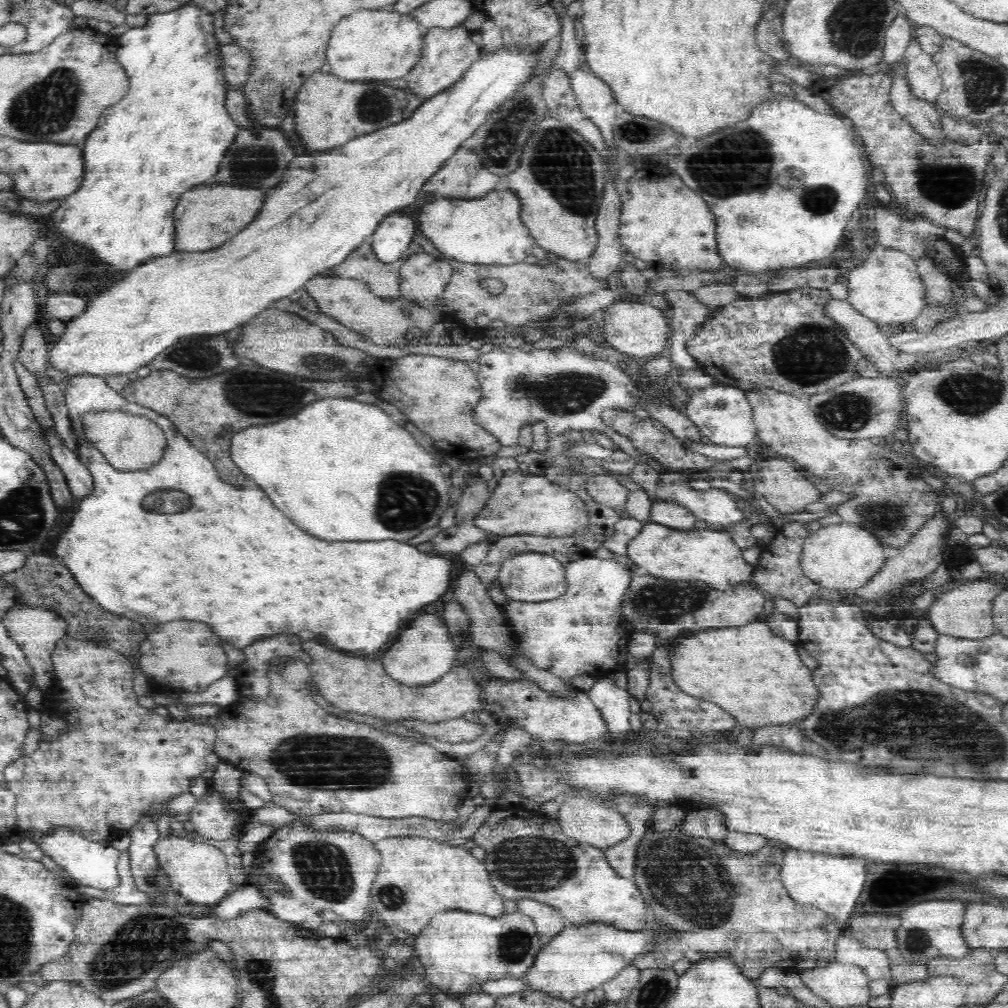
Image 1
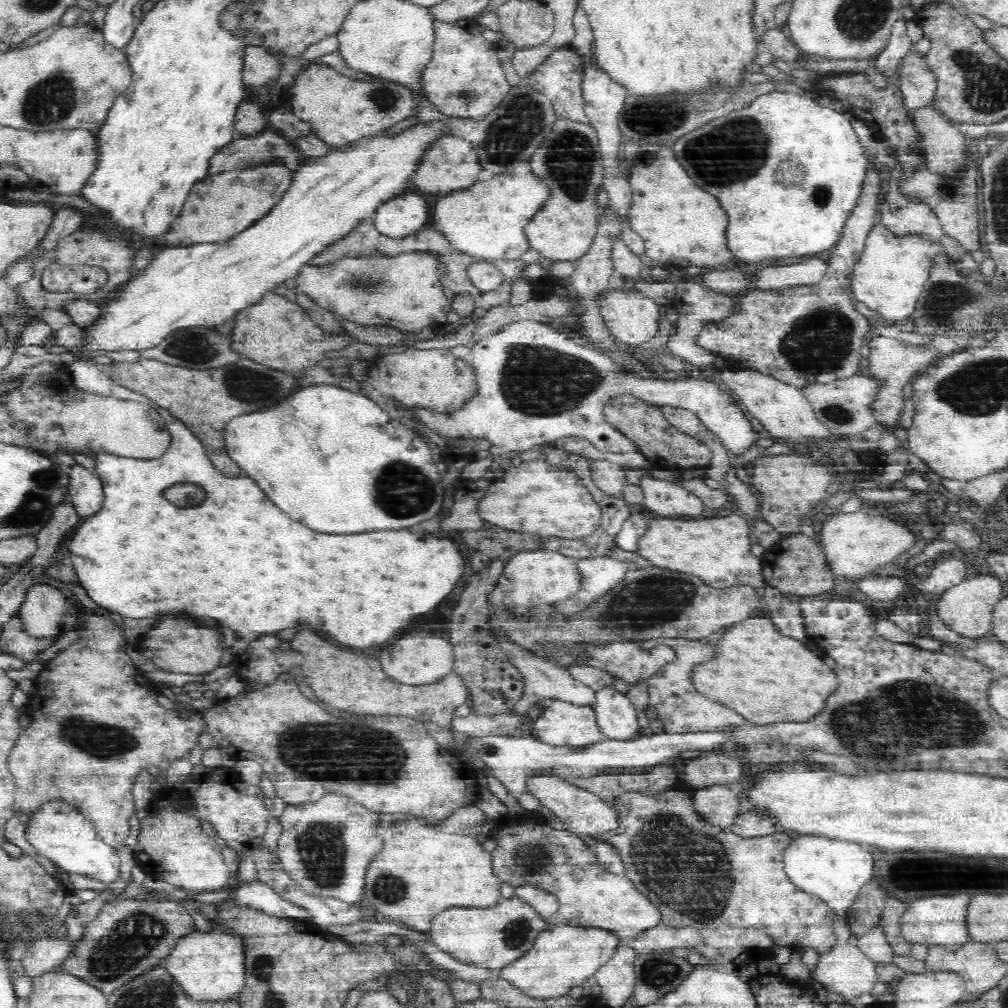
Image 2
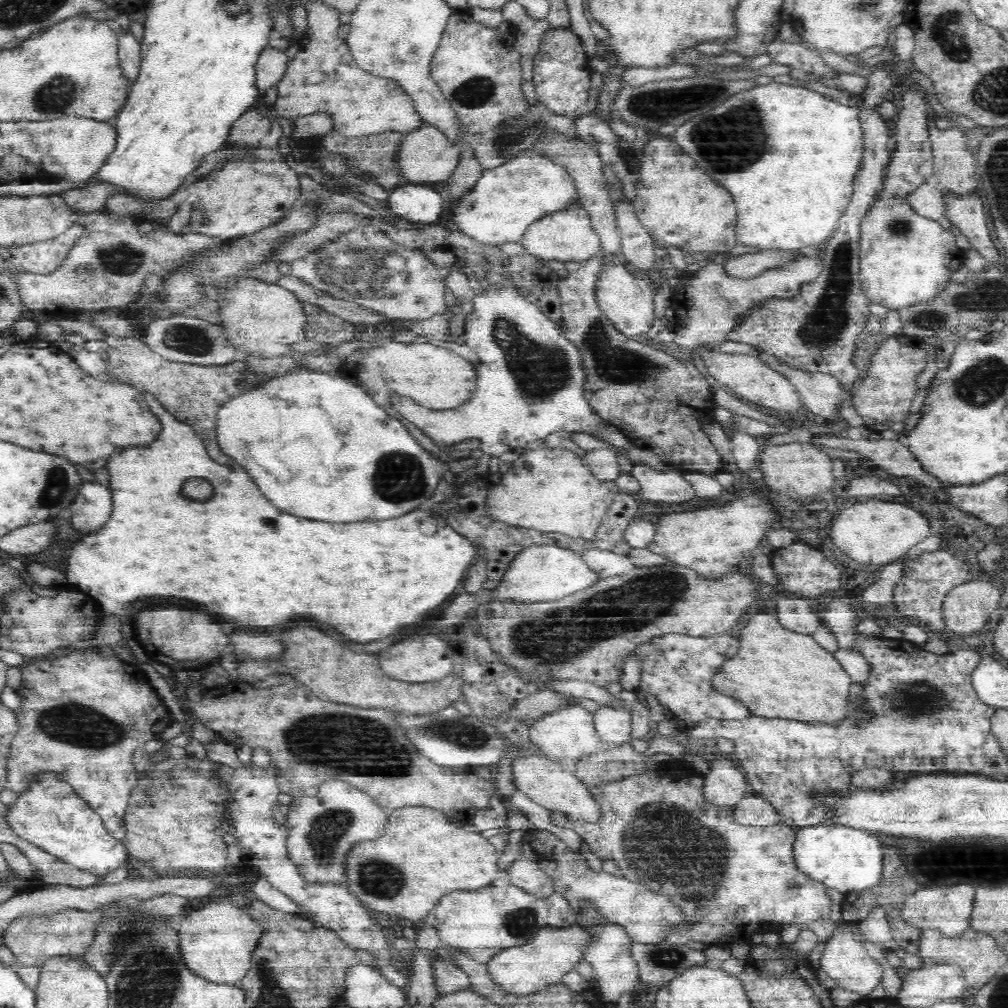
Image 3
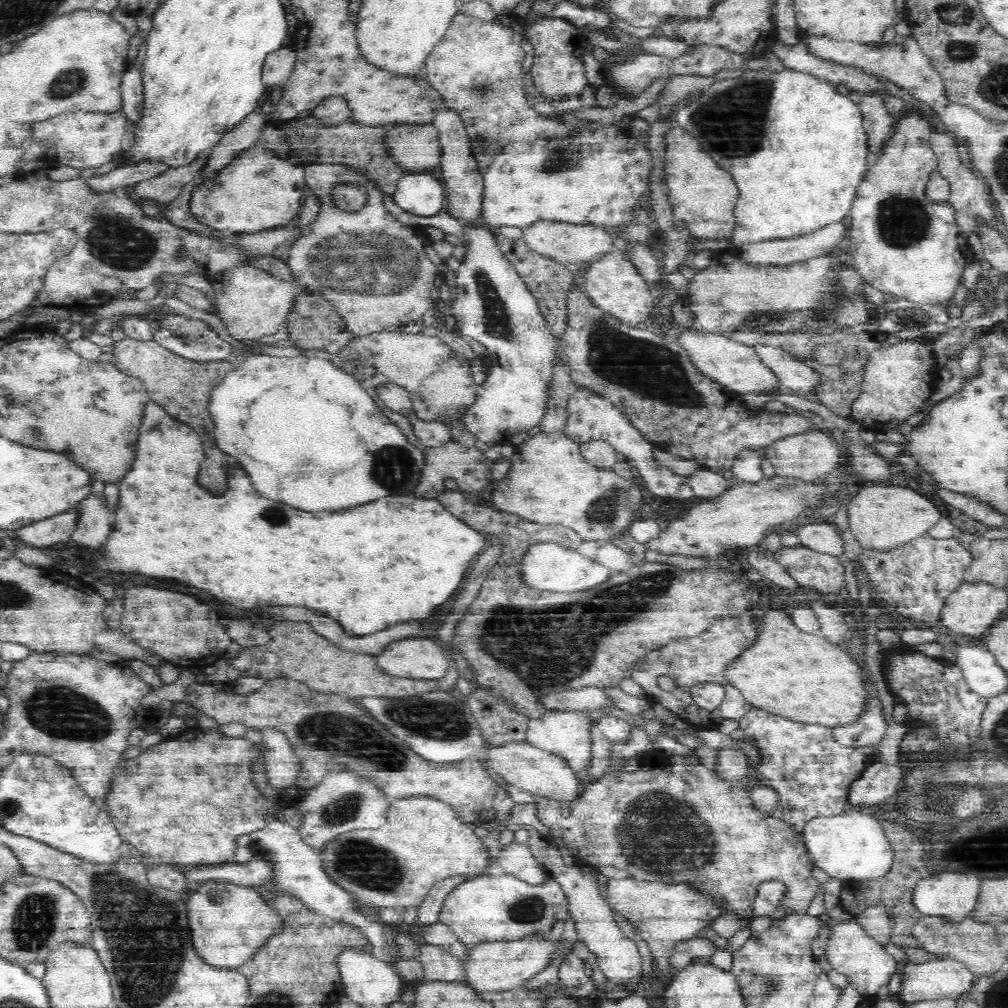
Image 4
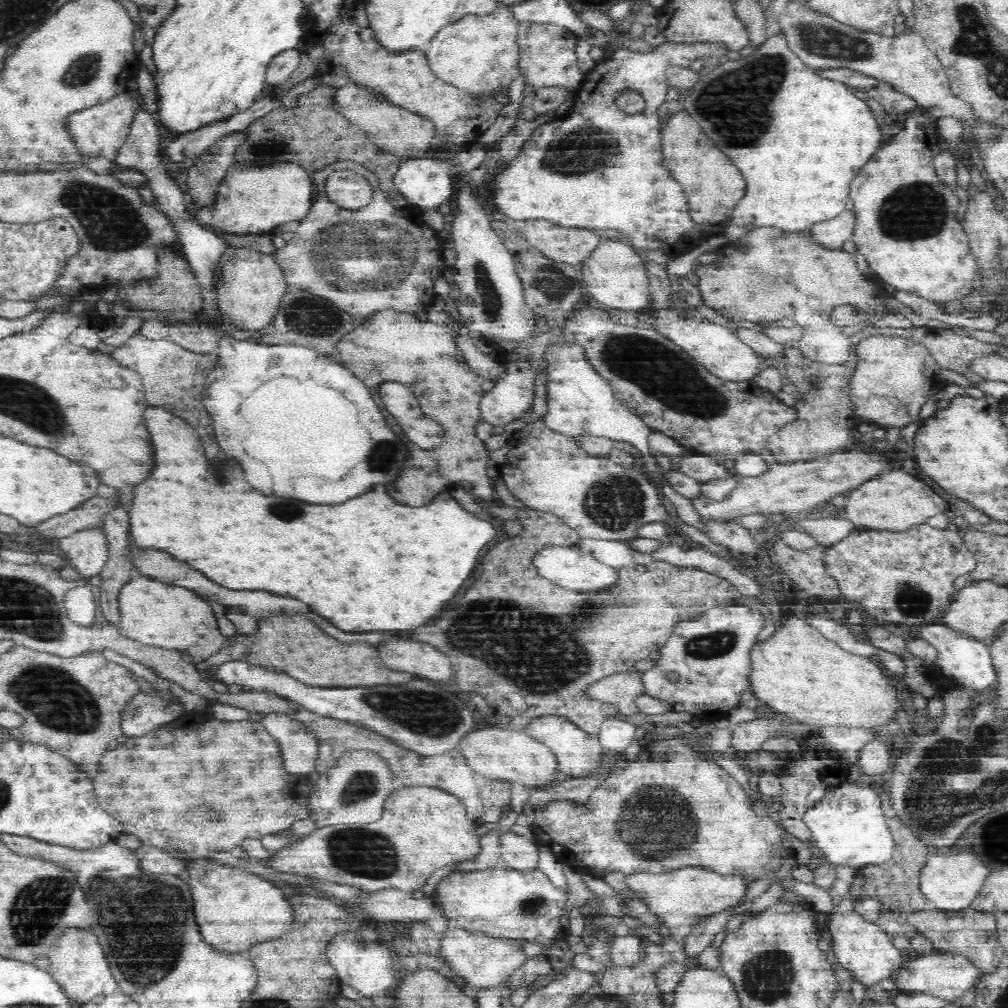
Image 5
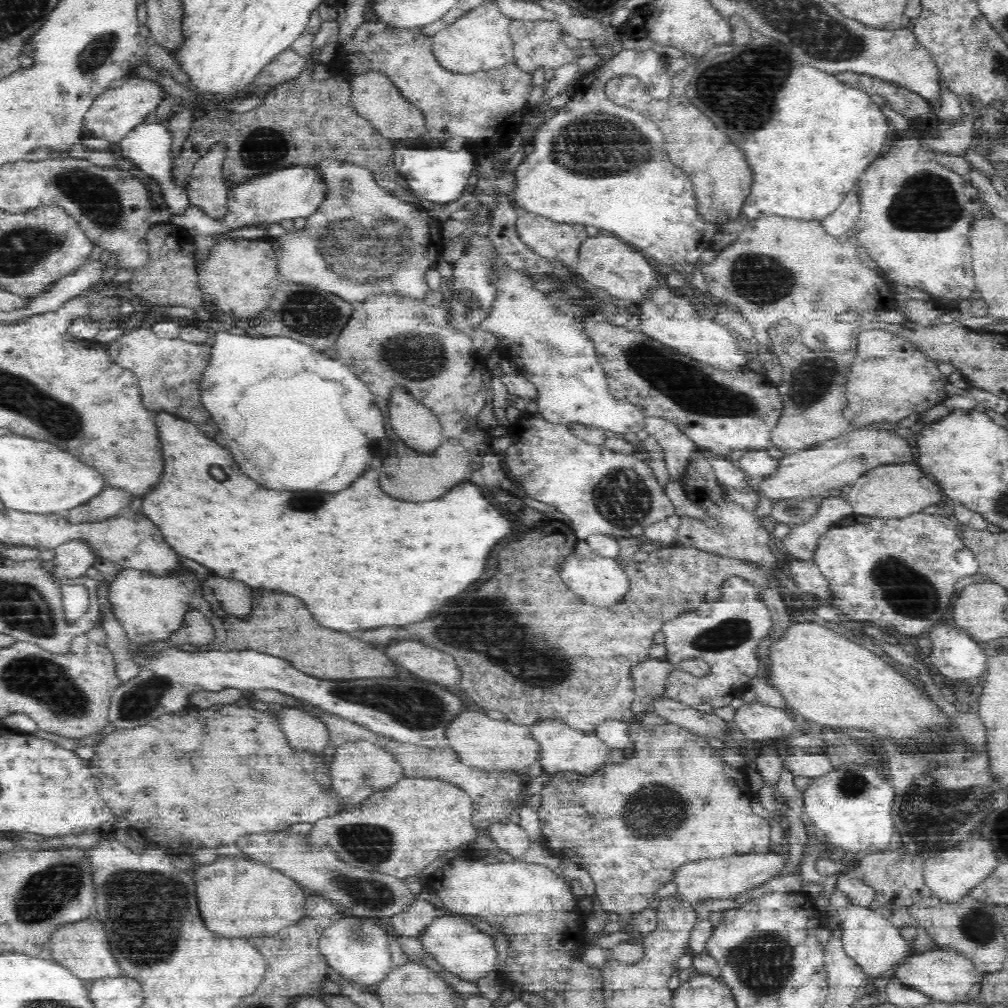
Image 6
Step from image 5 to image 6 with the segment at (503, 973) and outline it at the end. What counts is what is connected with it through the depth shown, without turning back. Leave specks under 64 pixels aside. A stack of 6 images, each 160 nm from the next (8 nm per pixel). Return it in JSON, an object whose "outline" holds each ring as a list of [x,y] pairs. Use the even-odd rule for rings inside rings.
{"outline":[[[450,913],[434,916],[413,938],[433,960],[436,960],[449,973],[457,975],[458,978],[477,981],[494,971],[497,951],[494,949],[492,938],[468,922],[464,916]]]}

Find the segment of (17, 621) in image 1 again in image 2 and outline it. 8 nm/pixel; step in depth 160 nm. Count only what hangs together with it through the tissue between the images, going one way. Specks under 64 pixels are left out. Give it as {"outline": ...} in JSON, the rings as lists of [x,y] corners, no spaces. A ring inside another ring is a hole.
{"outline":[[[33,584],[20,607],[27,631],[34,636],[50,636],[75,627],[78,614],[75,605],[69,603],[60,589],[48,584]]]}

